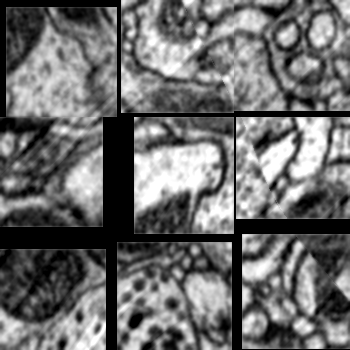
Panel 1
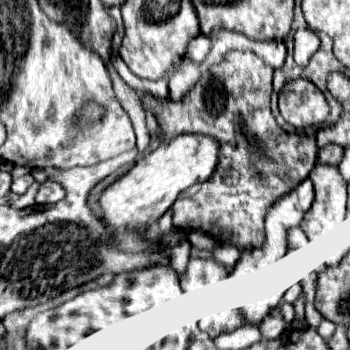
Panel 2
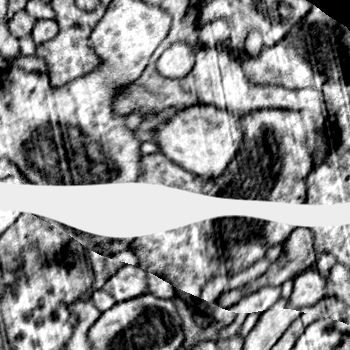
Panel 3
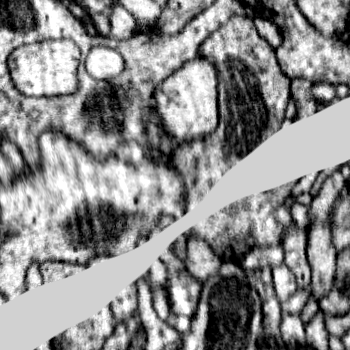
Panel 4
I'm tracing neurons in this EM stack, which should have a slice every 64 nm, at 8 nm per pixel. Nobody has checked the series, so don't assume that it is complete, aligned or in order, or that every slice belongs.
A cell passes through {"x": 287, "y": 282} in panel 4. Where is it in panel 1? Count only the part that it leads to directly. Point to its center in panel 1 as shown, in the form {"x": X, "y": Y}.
{"x": 255, "y": 326}

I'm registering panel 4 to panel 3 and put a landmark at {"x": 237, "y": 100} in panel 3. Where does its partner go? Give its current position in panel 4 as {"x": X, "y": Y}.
{"x": 178, "y": 56}

